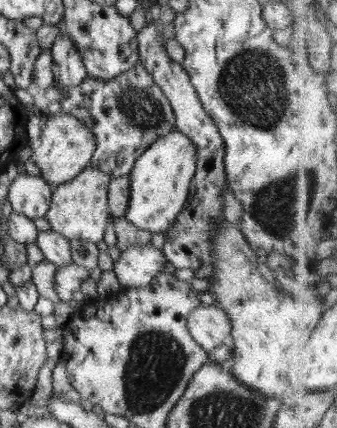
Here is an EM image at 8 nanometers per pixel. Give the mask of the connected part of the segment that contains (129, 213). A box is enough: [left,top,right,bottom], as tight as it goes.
[125,128,197,232]

